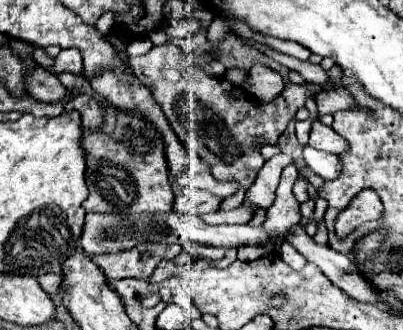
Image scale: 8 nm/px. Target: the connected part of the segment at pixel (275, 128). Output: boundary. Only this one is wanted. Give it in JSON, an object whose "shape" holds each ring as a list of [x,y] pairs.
{"shape":[[[164,43],[160,47],[152,47],[152,51],[142,57],[130,57],[128,65],[152,91],[168,125],[184,143],[186,151],[192,157],[202,157],[216,181],[236,181],[242,189],[250,189],[256,173],[264,165],[260,145],[276,145],[296,109],[304,107],[306,97],[314,97],[322,87],[314,83],[288,83],[280,97],[270,103],[260,103],[256,97],[246,93],[242,87],[232,85],[224,77],[208,77],[202,71],[202,65],[208,61],[210,57],[206,55],[192,59],[178,45]]]}

